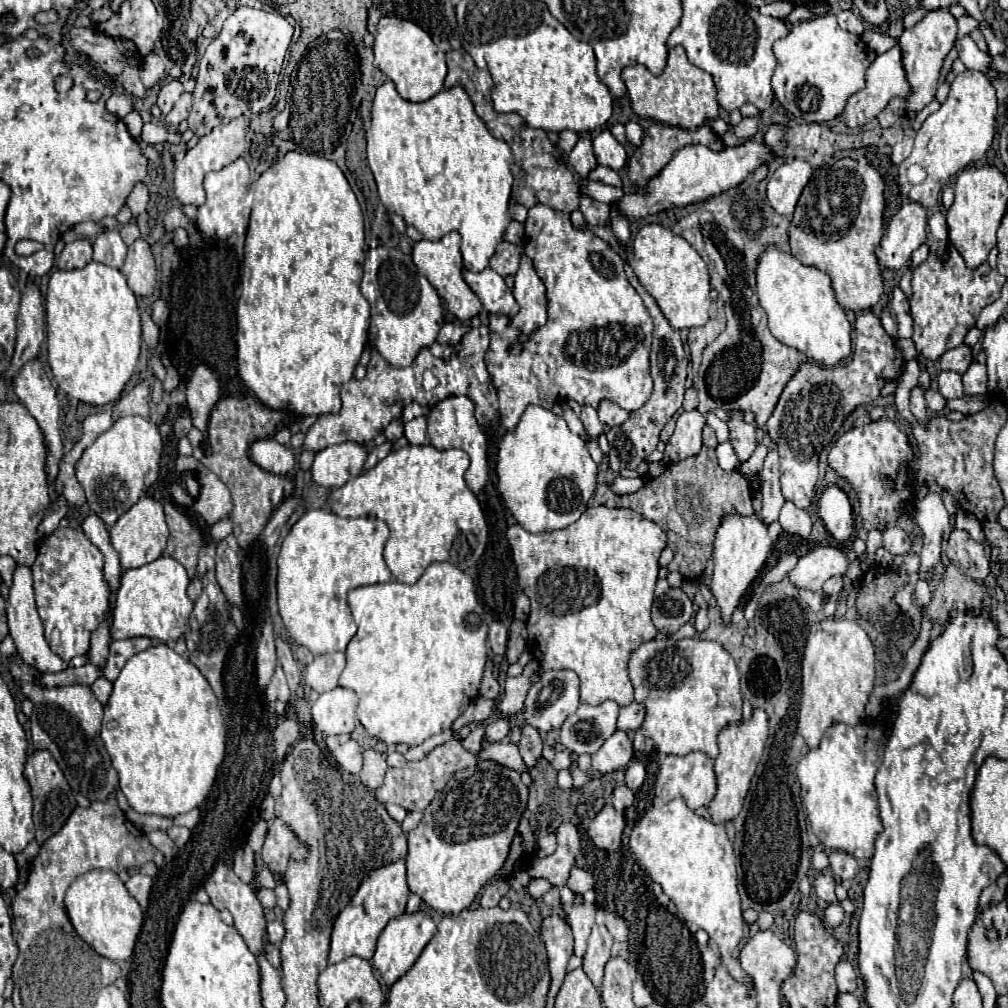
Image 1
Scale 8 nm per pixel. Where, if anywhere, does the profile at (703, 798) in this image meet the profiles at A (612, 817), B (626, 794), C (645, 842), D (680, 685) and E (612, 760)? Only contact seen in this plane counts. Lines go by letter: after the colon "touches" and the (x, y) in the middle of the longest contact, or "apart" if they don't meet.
A: apart
B: apart
C: touches (683, 801)
D: touches (688, 754)
E: apart

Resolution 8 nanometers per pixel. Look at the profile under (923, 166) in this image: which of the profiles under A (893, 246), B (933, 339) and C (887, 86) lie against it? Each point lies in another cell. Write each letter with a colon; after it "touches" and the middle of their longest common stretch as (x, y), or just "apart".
A: touches (926, 216)
B: touches (941, 258)
C: apart

